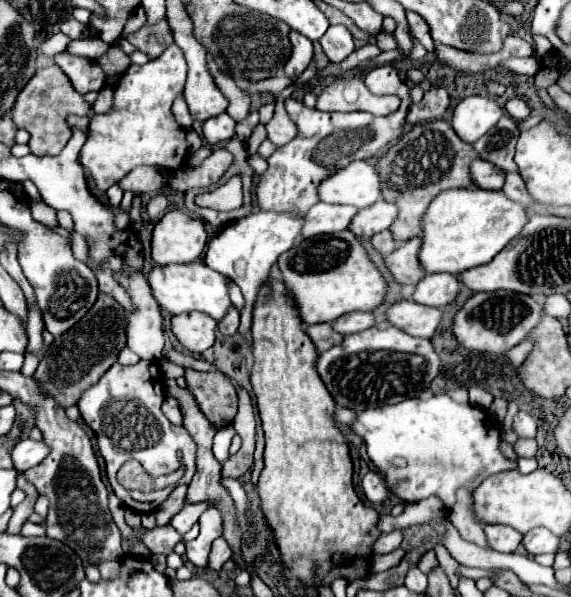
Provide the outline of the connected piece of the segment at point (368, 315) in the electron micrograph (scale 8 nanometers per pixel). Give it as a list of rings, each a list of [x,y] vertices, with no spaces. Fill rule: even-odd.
[[[350,312],[350,314],[344,314],[344,316],[336,318],[332,322],[332,328],[334,328],[334,332],[338,332],[342,336],[348,336],[348,334],[362,332],[362,330],[370,328],[372,324],[374,324],[372,312]]]

